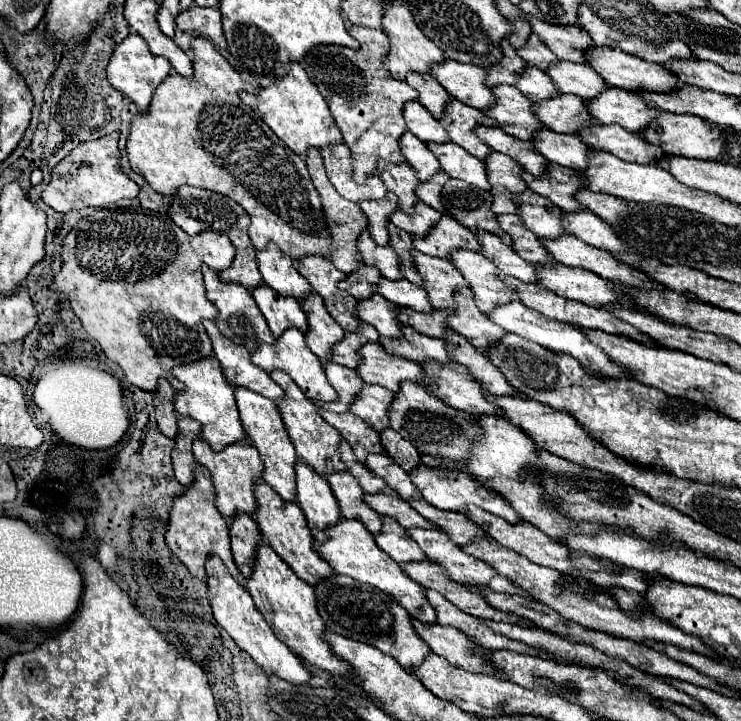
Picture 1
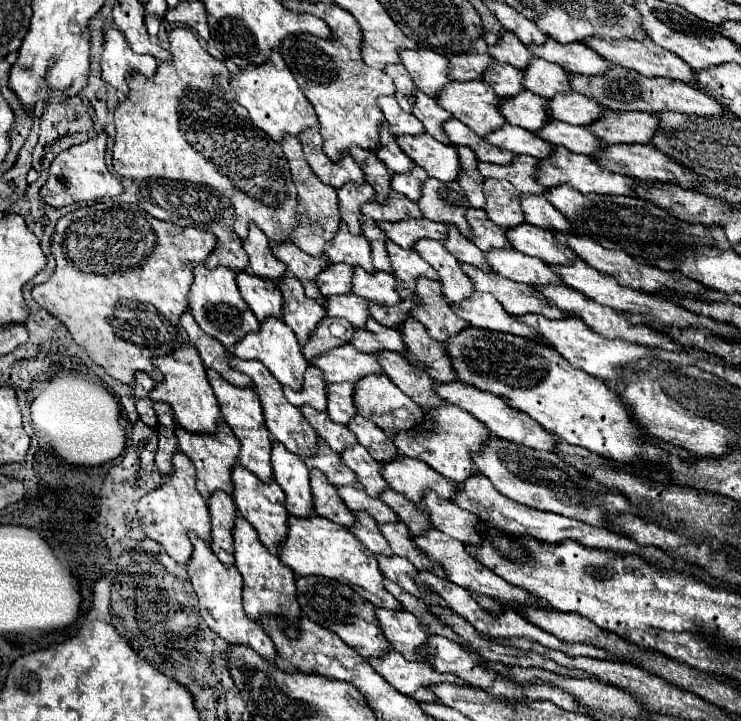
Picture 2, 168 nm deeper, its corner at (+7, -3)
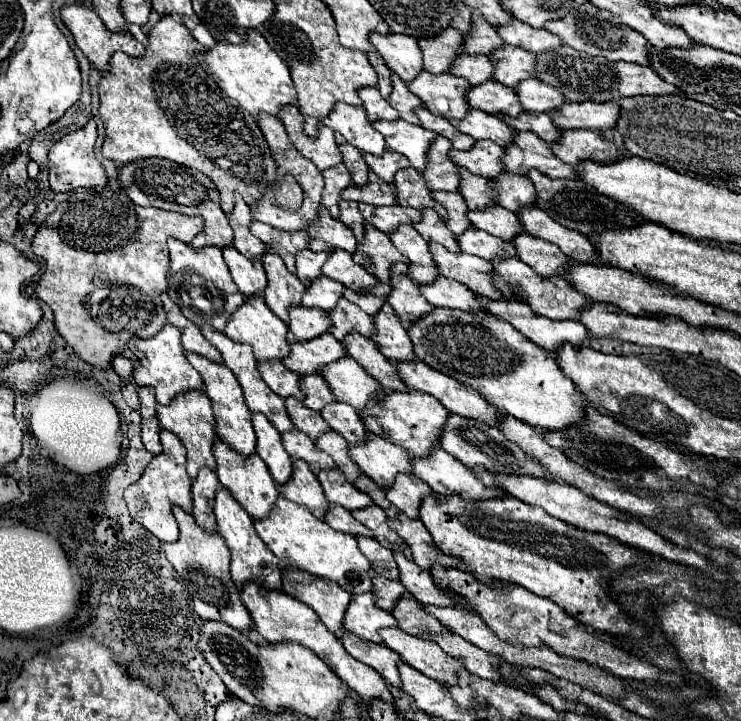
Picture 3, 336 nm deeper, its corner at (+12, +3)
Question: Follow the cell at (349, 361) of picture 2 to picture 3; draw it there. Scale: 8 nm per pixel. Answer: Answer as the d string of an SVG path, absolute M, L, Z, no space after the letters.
M320 335L316 339L310 339L308 343L292 343L292 353L282 363L288 365L292 371L300 375L314 375L320 373L326 365L346 357L346 347L332 335Z

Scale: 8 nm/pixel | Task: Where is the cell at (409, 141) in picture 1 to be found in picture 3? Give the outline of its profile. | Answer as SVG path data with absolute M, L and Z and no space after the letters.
M336 103L332 115L324 119L324 125L332 131L340 131L346 141L358 147L362 153L372 153L380 157L388 149L384 137L368 121L364 107L348 107L344 103Z

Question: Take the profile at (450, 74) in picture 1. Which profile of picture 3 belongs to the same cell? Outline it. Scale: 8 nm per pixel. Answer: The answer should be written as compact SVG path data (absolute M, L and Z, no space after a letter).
M398 33L372 35L372 45L384 57L388 67L400 75L404 83L416 79L418 73L424 69L418 39L412 39L410 35L398 35Z

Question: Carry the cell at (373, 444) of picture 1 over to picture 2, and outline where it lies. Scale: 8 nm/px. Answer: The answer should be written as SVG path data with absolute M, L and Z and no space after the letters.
M303 405L301 407L301 413L303 417L309 421L309 425L315 429L315 433L327 441L327 445L335 451L335 453L341 453L343 449L351 447L357 443L355 435L345 427L345 425L339 425L339 423L333 423L325 413L319 413L315 411L313 407L309 405Z

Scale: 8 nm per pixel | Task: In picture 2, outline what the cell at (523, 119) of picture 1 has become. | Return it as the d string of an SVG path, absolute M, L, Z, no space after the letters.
M451 81L435 101L479 137L489 135L505 123L497 107L499 97L485 81Z

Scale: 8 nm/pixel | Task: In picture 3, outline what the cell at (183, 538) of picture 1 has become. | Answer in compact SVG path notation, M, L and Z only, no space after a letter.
M162 429L160 433L160 443L164 447L164 451L160 455L156 455L146 471L142 473L140 481L136 481L134 485L130 485L124 493L124 499L128 503L130 515L144 525L152 535L156 535L160 541L164 543L174 543L178 541L178 525L172 513L174 505L180 505L186 513L192 513L192 481L186 473L186 449L180 443L180 439L176 435L172 435L170 431Z

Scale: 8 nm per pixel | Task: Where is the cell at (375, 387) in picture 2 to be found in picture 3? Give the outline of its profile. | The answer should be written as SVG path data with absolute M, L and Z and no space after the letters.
M352 357L324 367L324 373L320 375L328 381L336 399L352 405L356 411L362 411L368 403L378 399L376 395L380 395L380 383Z

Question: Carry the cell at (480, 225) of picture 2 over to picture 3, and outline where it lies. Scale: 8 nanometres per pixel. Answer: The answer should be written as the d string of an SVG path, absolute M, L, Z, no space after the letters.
M434 191L434 199L438 203L442 203L448 211L448 219L446 219L446 225L450 227L450 231L454 235L462 235L466 229L472 227L470 219L466 219L468 215L468 205L464 201L464 197L460 193L446 193L446 191Z

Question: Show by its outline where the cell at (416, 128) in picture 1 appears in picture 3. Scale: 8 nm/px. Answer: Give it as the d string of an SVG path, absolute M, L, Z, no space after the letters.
M364 87L360 89L360 99L364 101L364 109L368 111L368 119L372 121L396 121L400 119L400 113L380 95L376 87Z

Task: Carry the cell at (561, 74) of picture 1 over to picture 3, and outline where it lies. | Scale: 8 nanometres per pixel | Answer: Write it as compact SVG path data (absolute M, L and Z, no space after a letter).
M504 45L502 51L490 57L496 63L494 79L500 81L502 85L516 87L518 83L536 77L536 55L532 55L522 47Z

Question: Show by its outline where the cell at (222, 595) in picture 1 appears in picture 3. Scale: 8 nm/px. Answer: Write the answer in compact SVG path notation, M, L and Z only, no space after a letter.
M174 507L172 513L180 527L180 539L174 543L162 543L162 551L182 577L186 589L194 595L194 611L204 621L222 621L242 633L248 633L254 627L254 621L240 599L240 591L230 579L230 551L224 539L220 535L204 533L204 529L196 525L194 517L180 507Z

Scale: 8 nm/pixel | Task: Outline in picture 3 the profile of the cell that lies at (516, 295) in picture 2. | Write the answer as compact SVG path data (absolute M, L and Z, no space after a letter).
M430 243L430 251L434 255L440 275L464 283L468 289L476 291L482 297L504 299L504 295L498 291L494 283L492 265L486 259L480 259L468 253L454 255L446 247L440 247L438 243Z

